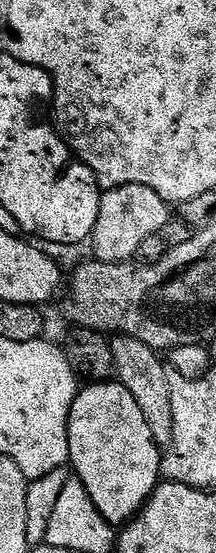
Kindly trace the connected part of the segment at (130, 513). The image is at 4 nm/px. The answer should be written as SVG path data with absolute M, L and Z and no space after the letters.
M91 382L75 397L75 405L71 411L71 459L69 464L70 467L75 467L74 475L87 488L91 501L97 506L100 514L113 526L126 526L130 524L132 520L139 516L151 496L154 495L156 488L159 487L161 483L159 475L163 472L163 452L159 448L162 448L160 441L156 440L154 430L150 428L145 414L142 413L141 406L137 404L137 398L129 392L125 385L120 382Z

